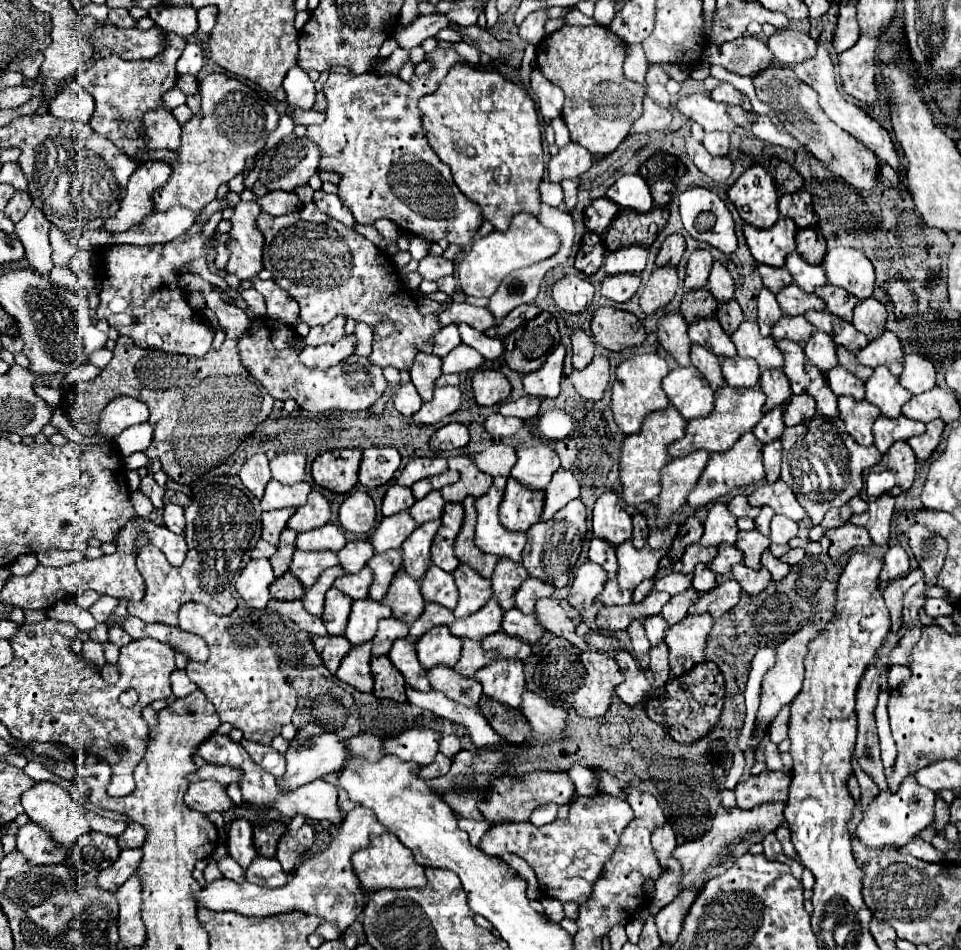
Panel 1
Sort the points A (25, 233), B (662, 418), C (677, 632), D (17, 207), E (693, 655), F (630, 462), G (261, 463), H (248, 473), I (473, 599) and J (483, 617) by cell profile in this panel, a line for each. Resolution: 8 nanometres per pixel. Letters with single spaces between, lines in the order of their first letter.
A
B F
C E
D
G H
I
J

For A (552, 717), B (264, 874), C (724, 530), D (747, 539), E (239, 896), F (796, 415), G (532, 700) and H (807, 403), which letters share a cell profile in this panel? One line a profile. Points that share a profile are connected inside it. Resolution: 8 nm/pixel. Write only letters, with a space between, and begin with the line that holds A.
A G
B
C
D
E
F H

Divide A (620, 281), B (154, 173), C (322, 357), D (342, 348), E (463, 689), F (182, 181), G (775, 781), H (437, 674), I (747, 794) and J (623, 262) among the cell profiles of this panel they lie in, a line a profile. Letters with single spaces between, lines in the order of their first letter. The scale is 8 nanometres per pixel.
A
B
C D
E H
F
G I
J

